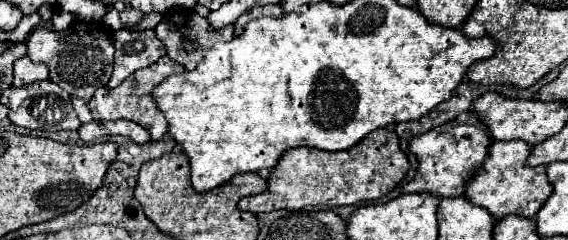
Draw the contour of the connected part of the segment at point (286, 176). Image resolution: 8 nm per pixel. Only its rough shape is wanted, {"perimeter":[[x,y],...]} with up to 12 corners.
{"perimeter":[[399,137],[281,155],[251,213],[357,205],[409,171]]}

